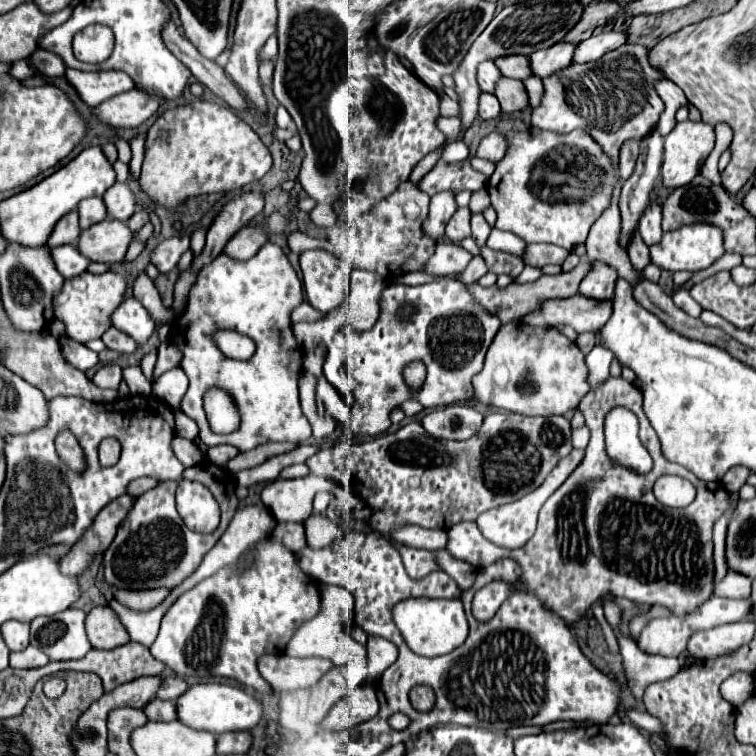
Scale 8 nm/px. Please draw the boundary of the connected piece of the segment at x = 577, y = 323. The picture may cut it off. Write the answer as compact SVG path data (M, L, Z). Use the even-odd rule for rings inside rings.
M582 294L564 300L546 300L540 310L526 314L522 320L530 326L568 324L576 332L598 332L612 316L612 300L590 300Z

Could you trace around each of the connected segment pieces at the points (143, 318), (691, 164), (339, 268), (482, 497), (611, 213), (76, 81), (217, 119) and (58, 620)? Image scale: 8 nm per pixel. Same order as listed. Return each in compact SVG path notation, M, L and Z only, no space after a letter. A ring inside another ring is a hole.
M134 296L126 298L112 312L110 322L114 328L132 336L138 346L146 344L152 338L152 334L156 332L156 322L152 320L152 316L146 312L146 308Z
M678 122L676 128L666 136L664 162L662 162L662 184L666 188L680 188L690 184L708 154L714 148L714 128L704 122Z
M306 250L300 254L304 290L316 310L334 310L346 300L350 266L326 250Z
M488 414L478 434L474 434L466 442L436 440L424 432L420 422L410 422L398 432L380 436L372 442L340 442L336 446L322 448L312 458L308 458L306 464L310 468L310 474L326 476L338 480L346 488L354 488L356 494L366 502L366 506L374 508L370 526L388 536L392 528L402 524L418 524L428 530L448 530L458 522L476 520L482 512L504 502L514 502L524 494L536 490L550 474L550 470L558 464L558 460L570 454L570 450L570 420L564 416L528 418L522 414ZM522 440L532 446L532 450L522 450Z
M616 178L614 198L610 202L610 208L606 208L606 212L602 212L602 216L590 228L586 240L586 250L588 250L586 254L592 262L594 260L606 262L612 268L616 268L620 278L634 282L636 280L634 268L630 264L626 250L620 246L620 208L618 208L620 188L622 188L622 178Z
M68 68L66 78L78 90L78 94L88 106L98 106L104 100L134 88L134 80L130 80L130 76L126 76L126 72L122 70L82 72Z
M194 98L162 114L146 136L140 186L164 208L210 192L234 192L260 180L272 166L272 156L258 134L228 106Z
M78 608L34 618L30 624L30 644L46 652L50 660L78 660L90 650L84 620L86 614Z

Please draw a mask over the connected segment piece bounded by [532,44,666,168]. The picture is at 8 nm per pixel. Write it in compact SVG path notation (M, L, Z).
M626 44L594 62L570 64L562 72L548 76L544 80L546 92L542 96L542 102L540 102L540 106L536 106L532 110L532 126L540 128L540 130L558 132L558 134L568 134L576 128L590 130L592 138L602 146L606 156L610 156L610 162L614 164L614 168L618 168L618 152L620 152L622 144L626 144L626 140L642 140L644 136L648 136L654 130L654 126L658 124L660 114L664 112L662 98L654 90L654 84L658 80L664 80L666 76L660 68L654 68L648 62L648 52L650 50L646 46Z

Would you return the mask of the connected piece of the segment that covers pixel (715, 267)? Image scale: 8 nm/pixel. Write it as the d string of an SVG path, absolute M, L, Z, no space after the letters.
M725 253L721 258L716 260L708 268L694 273L692 278L688 280L686 284L682 284L682 286L678 286L678 290L680 290L680 288L684 288L684 290L690 290L692 286L701 282L702 280L710 276L713 276L716 273L723 270L730 271L732 268L740 264L742 264L742 256L740 256L739 254L734 254L734 253Z

